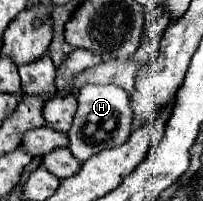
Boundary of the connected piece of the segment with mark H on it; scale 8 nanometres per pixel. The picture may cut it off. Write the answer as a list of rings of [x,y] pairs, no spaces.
[[[86,84],[78,90],[78,112],[74,116],[72,128],[68,132],[70,136],[70,152],[76,160],[86,162],[90,156],[94,156],[100,148],[114,148],[128,142],[132,134],[132,120],[134,112],[130,106],[128,92],[116,84]]]

